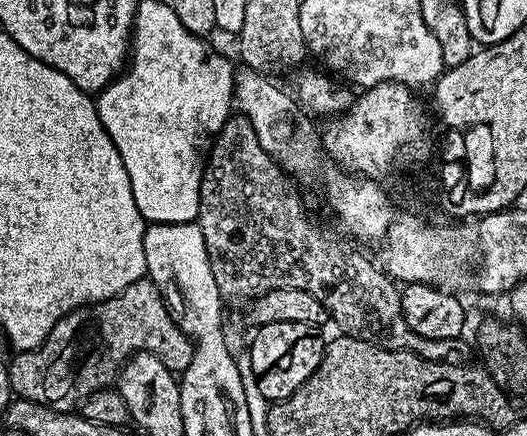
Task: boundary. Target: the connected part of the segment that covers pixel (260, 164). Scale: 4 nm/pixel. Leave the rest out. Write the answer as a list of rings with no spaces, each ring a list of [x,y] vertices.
[[[232,113],[221,132],[215,136],[211,152],[207,155],[207,165],[203,167],[197,219],[205,236],[209,264],[217,280],[219,295],[224,300],[228,303],[247,304],[277,288],[301,288],[301,292],[309,292],[309,296],[317,296],[317,300],[321,300],[330,321],[335,321],[344,335],[360,338],[383,349],[416,353],[429,361],[453,362],[472,357],[470,354],[473,346],[468,339],[468,343],[466,342],[466,337],[429,340],[429,336],[417,336],[417,332],[413,332],[413,328],[405,324],[405,316],[401,312],[400,287],[395,279],[390,278],[386,270],[374,261],[371,263],[357,247],[350,246],[345,239],[338,238],[335,234],[326,234],[307,215],[307,210],[303,207],[302,200],[295,195],[295,186],[290,181],[292,179],[283,167],[269,156],[269,152],[265,152],[265,148],[261,148],[261,140],[257,140],[253,124],[245,115]]]

